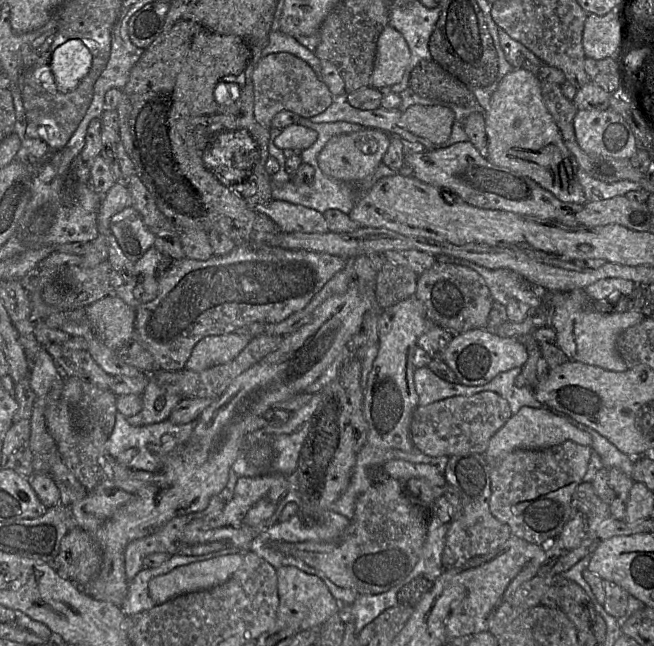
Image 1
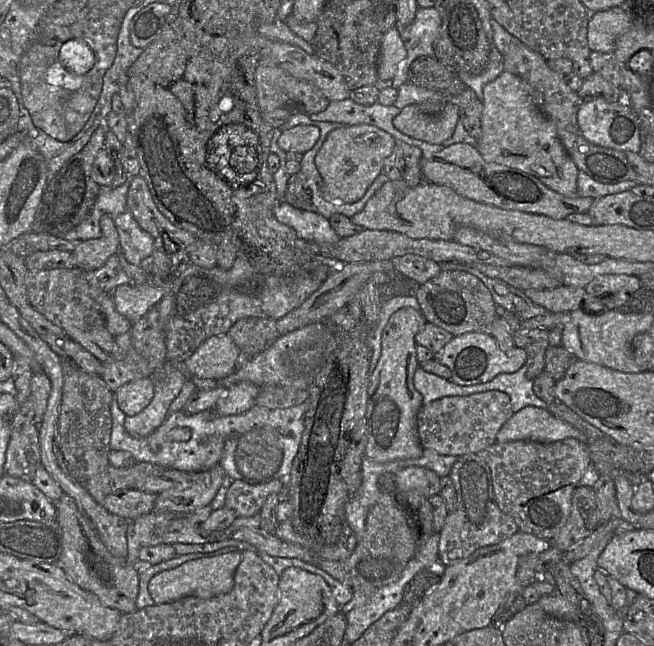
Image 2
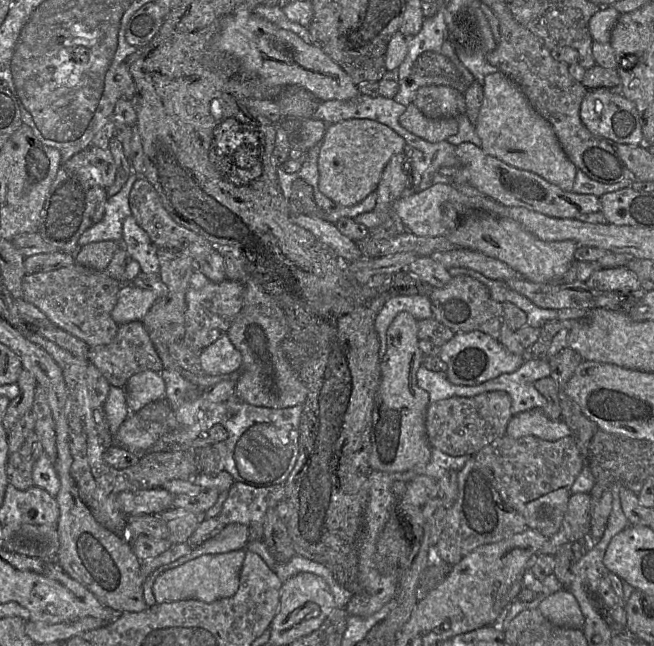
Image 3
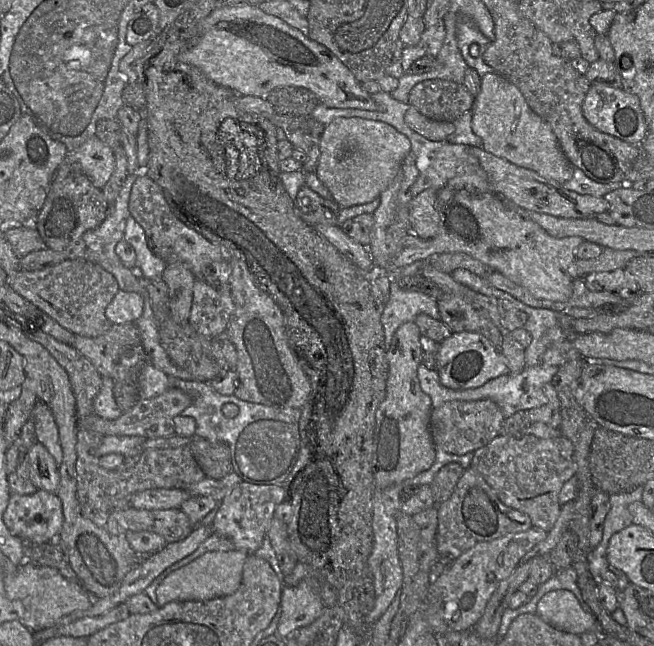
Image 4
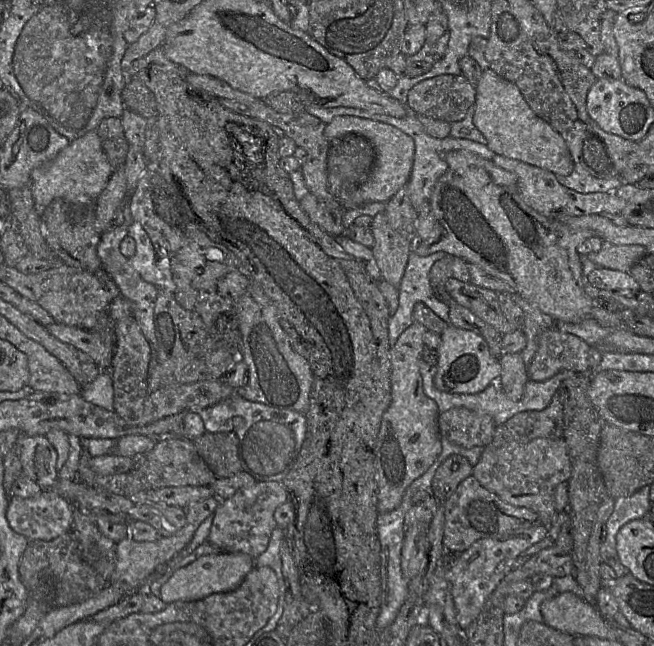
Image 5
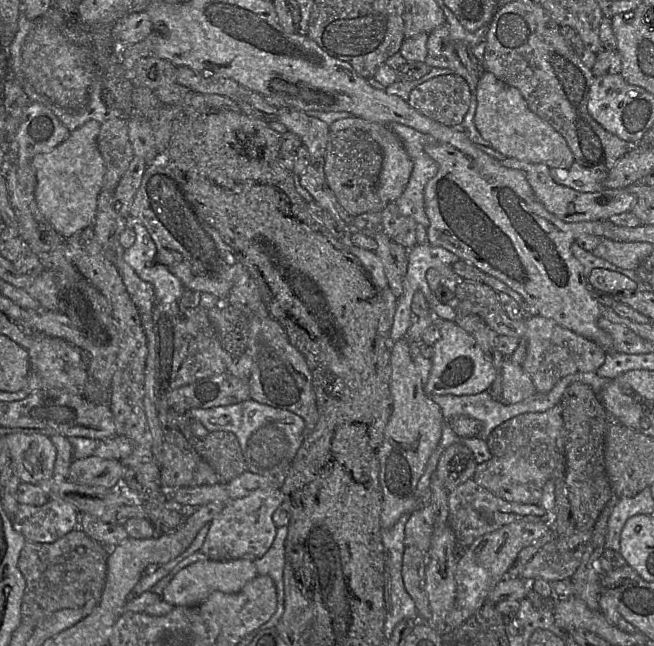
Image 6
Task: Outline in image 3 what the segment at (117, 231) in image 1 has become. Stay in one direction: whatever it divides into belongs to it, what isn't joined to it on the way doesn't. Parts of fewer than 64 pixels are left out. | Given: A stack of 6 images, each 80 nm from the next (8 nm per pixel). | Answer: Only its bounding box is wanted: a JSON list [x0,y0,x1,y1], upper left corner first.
[122,215,160,274]

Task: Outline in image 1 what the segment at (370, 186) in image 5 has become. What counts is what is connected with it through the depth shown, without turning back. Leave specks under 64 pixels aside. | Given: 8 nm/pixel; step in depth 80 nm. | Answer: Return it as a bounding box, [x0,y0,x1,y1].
[318,128,390,182]

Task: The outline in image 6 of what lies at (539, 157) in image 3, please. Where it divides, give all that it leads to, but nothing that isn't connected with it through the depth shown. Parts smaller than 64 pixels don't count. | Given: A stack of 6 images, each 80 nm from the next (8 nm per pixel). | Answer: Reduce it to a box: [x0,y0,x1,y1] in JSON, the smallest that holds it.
[475,70,574,170]

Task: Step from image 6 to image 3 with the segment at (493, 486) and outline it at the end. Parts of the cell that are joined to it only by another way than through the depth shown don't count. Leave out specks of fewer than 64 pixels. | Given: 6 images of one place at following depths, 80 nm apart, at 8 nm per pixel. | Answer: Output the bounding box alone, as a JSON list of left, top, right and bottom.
[474,436,586,536]

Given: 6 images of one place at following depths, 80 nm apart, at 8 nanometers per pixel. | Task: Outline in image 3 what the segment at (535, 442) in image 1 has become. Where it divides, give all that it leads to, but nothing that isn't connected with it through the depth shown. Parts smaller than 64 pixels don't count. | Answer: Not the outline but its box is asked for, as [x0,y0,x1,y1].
[505,409,571,441]

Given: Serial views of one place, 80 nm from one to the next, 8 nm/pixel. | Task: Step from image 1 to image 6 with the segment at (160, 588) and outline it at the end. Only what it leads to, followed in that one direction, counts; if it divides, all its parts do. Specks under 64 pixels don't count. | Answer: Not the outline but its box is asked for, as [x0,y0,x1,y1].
[161,559,258,607]

